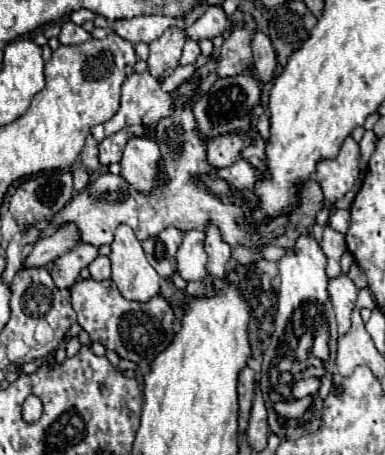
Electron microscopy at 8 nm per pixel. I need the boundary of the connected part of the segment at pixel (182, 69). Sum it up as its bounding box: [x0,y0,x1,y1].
[162,64,195,92]

